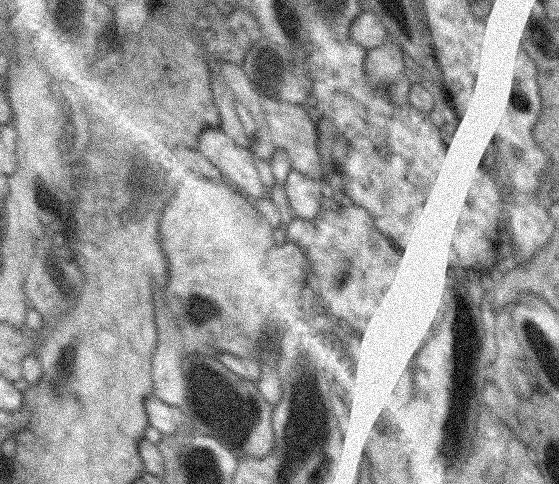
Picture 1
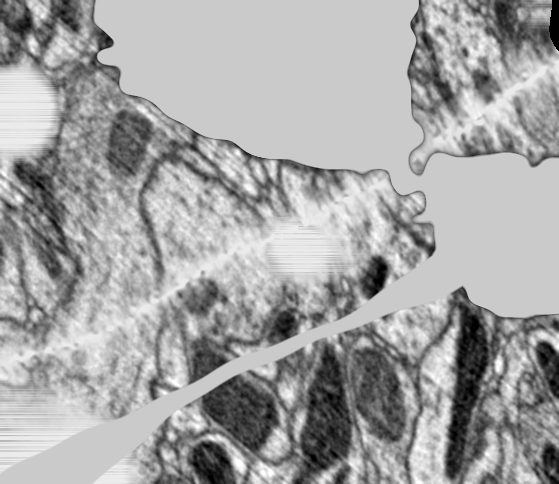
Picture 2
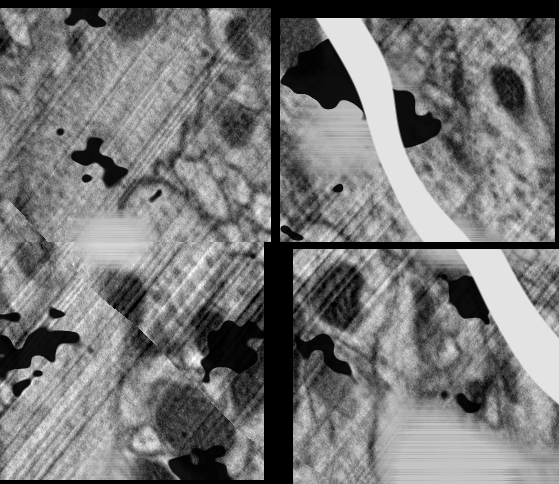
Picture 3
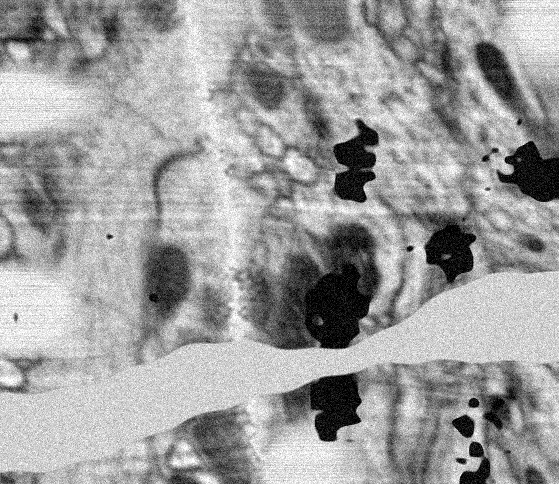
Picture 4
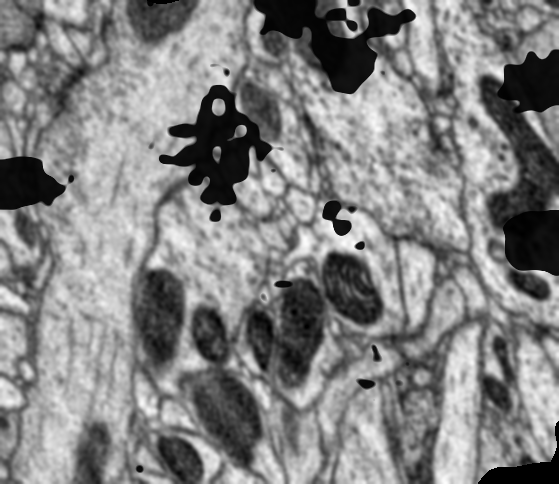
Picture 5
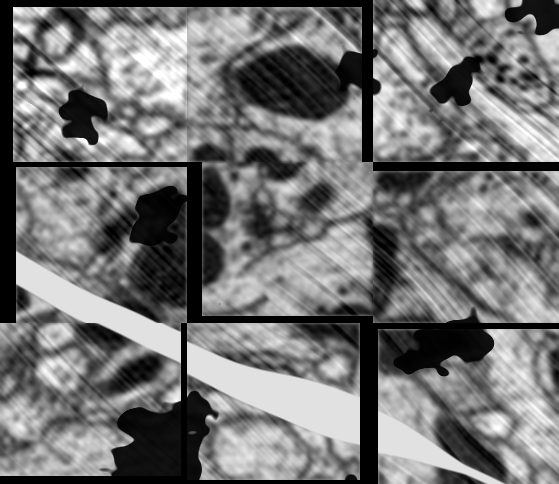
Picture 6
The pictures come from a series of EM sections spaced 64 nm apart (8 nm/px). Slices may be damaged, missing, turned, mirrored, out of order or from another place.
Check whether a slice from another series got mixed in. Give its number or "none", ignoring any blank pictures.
6

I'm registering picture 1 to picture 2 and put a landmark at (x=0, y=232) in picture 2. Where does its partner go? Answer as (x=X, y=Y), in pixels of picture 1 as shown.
(x=7, y=248)

